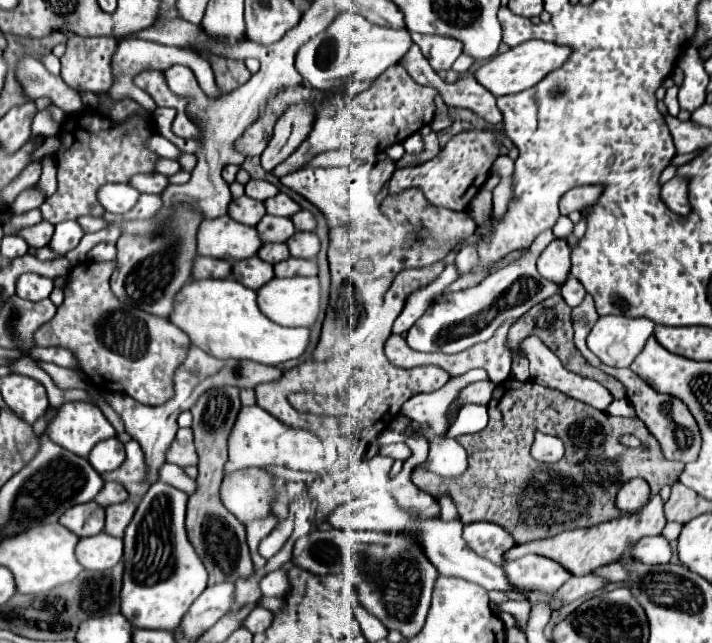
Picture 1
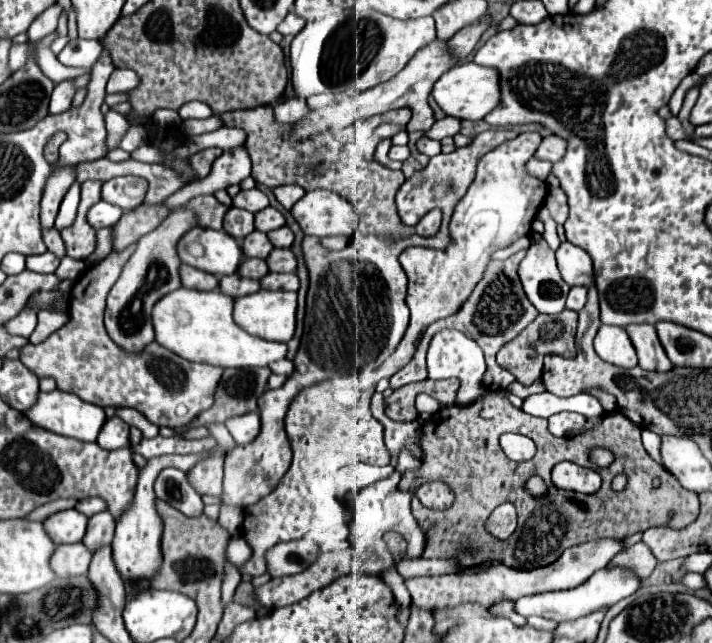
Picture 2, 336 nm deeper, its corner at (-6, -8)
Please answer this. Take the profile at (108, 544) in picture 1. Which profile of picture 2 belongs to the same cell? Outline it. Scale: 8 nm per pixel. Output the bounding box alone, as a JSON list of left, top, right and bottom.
[50,543,92,577]

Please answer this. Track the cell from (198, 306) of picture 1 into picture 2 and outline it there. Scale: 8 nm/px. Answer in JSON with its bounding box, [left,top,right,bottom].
[152,287,288,367]

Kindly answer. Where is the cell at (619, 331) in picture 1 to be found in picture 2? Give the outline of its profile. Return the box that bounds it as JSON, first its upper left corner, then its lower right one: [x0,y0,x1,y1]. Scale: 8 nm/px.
[594,325,638,369]

